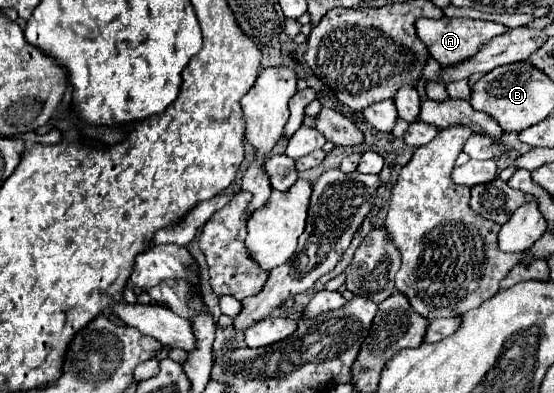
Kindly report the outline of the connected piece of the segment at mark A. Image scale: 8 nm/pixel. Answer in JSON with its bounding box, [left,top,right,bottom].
[416,17,508,67]

